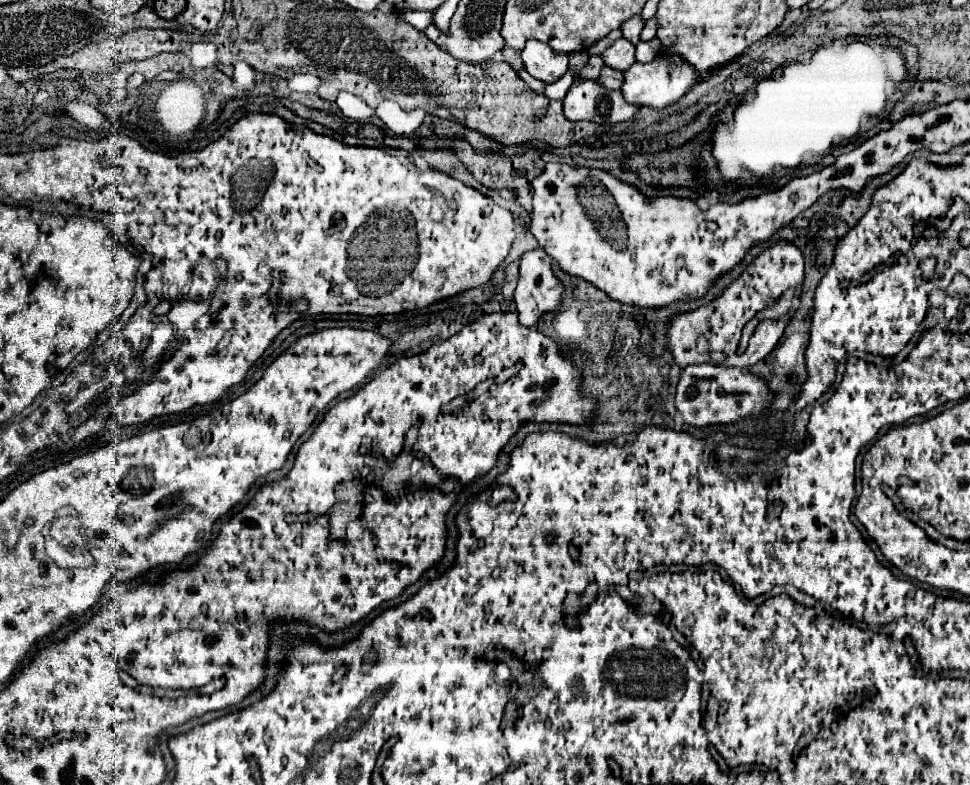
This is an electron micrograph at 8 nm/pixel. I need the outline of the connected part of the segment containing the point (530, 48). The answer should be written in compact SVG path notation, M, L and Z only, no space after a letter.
M528 40L522 50L522 60L526 70L544 82L556 82L568 70L568 56L552 50L540 40Z

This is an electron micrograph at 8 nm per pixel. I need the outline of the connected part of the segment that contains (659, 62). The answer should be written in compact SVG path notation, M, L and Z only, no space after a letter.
M668 54L668 56L656 56L652 62L642 64L634 62L626 72L624 72L624 86L622 94L626 102L638 104L638 106L650 106L654 110L664 110L666 106L678 102L684 94L690 92L698 82L702 80L700 72L694 66L688 66L680 56Z

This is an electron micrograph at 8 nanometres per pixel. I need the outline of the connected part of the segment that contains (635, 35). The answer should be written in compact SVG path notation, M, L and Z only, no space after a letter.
M634 14L624 26L620 26L622 36L624 36L626 40L630 40L632 44L638 44L638 42L640 42L640 32L642 32L642 28L644 28L644 18L642 18L640 14Z

